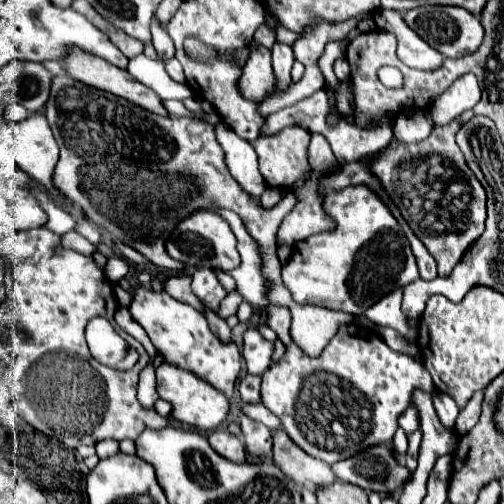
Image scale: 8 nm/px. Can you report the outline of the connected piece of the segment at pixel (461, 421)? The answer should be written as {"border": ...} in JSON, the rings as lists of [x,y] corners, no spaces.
{"border":[[[483,390],[475,392],[475,396],[469,400],[469,404],[465,406],[465,410],[459,412],[459,418],[455,422],[455,434],[463,436],[469,432],[469,428],[473,428],[479,420],[481,414],[481,400],[483,400]]]}

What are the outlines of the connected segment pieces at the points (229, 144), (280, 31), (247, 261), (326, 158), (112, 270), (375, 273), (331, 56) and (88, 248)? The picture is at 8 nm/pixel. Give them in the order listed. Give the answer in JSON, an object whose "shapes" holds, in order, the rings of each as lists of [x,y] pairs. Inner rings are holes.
{"shapes":[[[[223,122],[215,128],[215,135],[226,155],[226,164],[233,178],[255,198],[267,188],[259,168],[257,168],[257,154],[253,152],[251,144],[238,136]]],[[[279,24],[276,30],[276,41],[292,45],[300,37],[299,33],[290,31]]],[[[221,210],[219,214],[229,222],[229,226],[233,228],[237,242],[239,242],[237,248],[239,248],[239,254],[241,254],[241,264],[235,270],[229,271],[229,274],[235,278],[237,288],[247,302],[251,302],[255,308],[265,308],[269,304],[269,300],[267,300],[269,284],[267,284],[267,280],[261,272],[263,260],[261,260],[259,244],[245,230],[241,218],[235,212]]],[[[313,134],[309,144],[309,164],[313,170],[329,170],[337,166],[337,160],[329,148],[329,142],[323,136]]],[[[111,256],[111,258],[107,260],[105,276],[107,276],[113,284],[117,284],[121,278],[125,278],[127,272],[129,272],[129,262],[127,262],[125,258],[121,258],[121,256]]],[[[349,186],[341,192],[327,194],[323,200],[325,214],[335,220],[335,228],[329,232],[313,234],[293,246],[289,262],[281,268],[283,284],[291,292],[291,296],[299,304],[317,304],[325,308],[337,308],[343,312],[349,312],[353,316],[361,316],[369,306],[373,306],[377,300],[381,300],[385,294],[389,294],[395,288],[403,288],[419,278],[415,256],[409,248],[409,242],[393,218],[393,214],[387,210],[387,206],[365,186]]],[[[333,40],[333,42],[327,42],[325,52],[323,52],[321,60],[319,60],[321,72],[323,72],[325,80],[327,80],[325,90],[329,92],[331,104],[335,102],[335,100],[333,100],[333,88],[337,86],[337,78],[335,78],[335,74],[333,74],[333,62],[335,62],[339,56],[345,56],[345,50],[347,50],[347,42],[345,42],[345,40]]],[[[69,232],[69,234],[65,234],[61,242],[63,242],[65,248],[71,248],[87,256],[91,256],[91,254],[97,252],[97,248],[95,248],[87,238],[83,238],[83,236],[77,234],[77,232]]]]}

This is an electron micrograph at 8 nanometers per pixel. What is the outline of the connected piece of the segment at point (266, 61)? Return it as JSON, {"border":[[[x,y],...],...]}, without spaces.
{"border":[[[253,40],[249,58],[243,66],[239,88],[245,98],[257,102],[273,88],[273,84],[275,84],[275,74],[271,68],[271,50]]]}

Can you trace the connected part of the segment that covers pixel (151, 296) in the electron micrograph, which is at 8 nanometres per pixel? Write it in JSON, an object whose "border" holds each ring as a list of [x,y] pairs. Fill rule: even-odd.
{"border":[[[139,286],[131,302],[131,316],[143,326],[157,352],[163,354],[165,362],[191,370],[193,374],[201,376],[217,390],[221,390],[227,398],[231,398],[239,374],[241,354],[233,340],[223,342],[209,330],[207,320],[203,318],[201,312],[197,312],[193,306],[185,302],[171,298],[167,292],[153,292],[151,288]]]}

